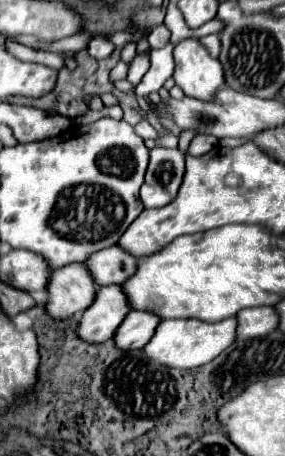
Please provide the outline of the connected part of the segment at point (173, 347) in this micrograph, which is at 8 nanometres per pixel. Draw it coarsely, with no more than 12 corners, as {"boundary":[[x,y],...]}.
{"boundary":[[237,318],[161,320],[143,352],[197,368],[235,342]]}

